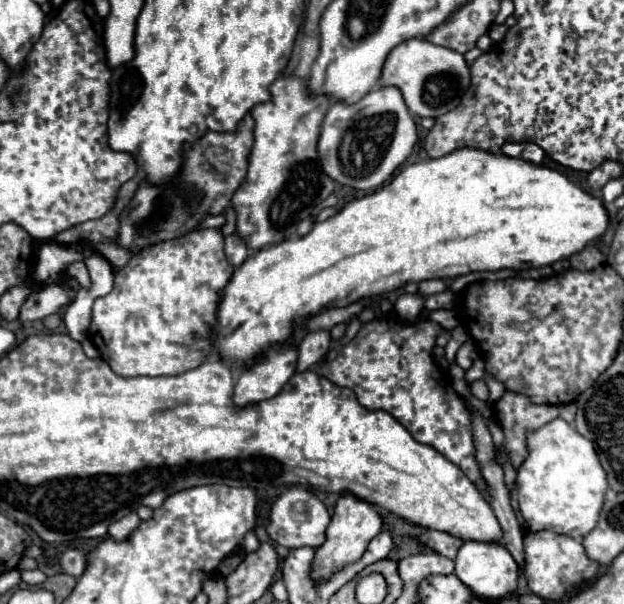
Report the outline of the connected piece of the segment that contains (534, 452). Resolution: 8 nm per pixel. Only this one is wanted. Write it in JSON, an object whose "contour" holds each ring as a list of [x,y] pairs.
{"contour":[[[558,417],[538,431],[528,433],[528,449],[530,455],[518,469],[516,489],[512,491],[514,509],[518,503],[526,529],[530,533],[550,529],[574,539],[590,533],[598,523],[608,489],[608,481],[594,445]]]}

